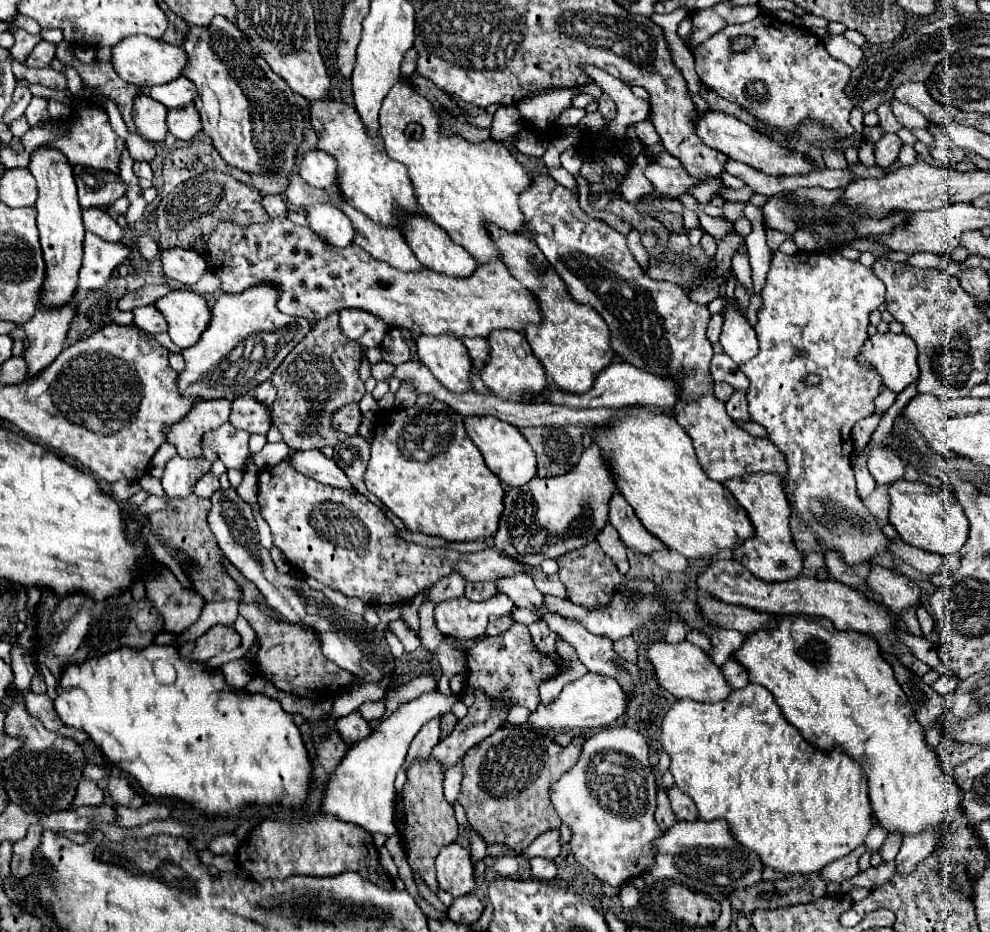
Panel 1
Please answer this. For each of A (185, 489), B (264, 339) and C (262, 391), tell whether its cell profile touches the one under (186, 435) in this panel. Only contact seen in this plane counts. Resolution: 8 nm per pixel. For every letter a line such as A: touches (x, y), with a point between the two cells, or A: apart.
A: touches (188, 458)
B: touches (212, 399)
C: apart

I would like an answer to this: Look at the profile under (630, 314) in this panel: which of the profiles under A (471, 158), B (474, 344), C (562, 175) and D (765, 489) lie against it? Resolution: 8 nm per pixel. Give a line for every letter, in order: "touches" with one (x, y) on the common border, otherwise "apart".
A: touches (518, 200)
B: apart
C: touches (563, 185)
D: touches (755, 472)

